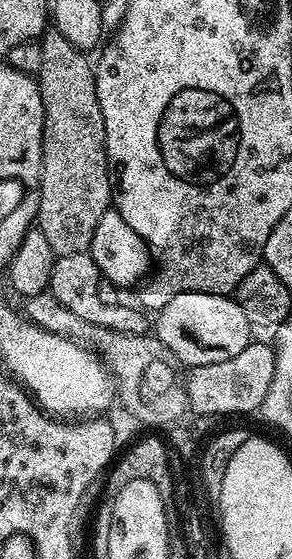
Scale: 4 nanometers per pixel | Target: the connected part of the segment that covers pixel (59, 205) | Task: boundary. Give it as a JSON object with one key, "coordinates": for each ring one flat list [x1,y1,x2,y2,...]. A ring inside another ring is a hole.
{"coordinates":[[53,29,42,32,40,42,44,49,44,65,40,65,40,73,37,75,40,97,44,101,44,137,42,138,42,172,40,173,40,205,38,206,38,217,36,220,37,230,48,237,48,245,52,245,55,256,67,255,68,253,80,253,89,251,92,245,92,233,96,233,96,225,100,225,100,217,104,217,106,211,112,207,112,192,110,190,110,167,106,163,106,138,104,137,104,113,100,113,100,101,96,97,96,81,94,80,95,68,88,60,87,52,76,49,72,41,64,38,64,33]]}

